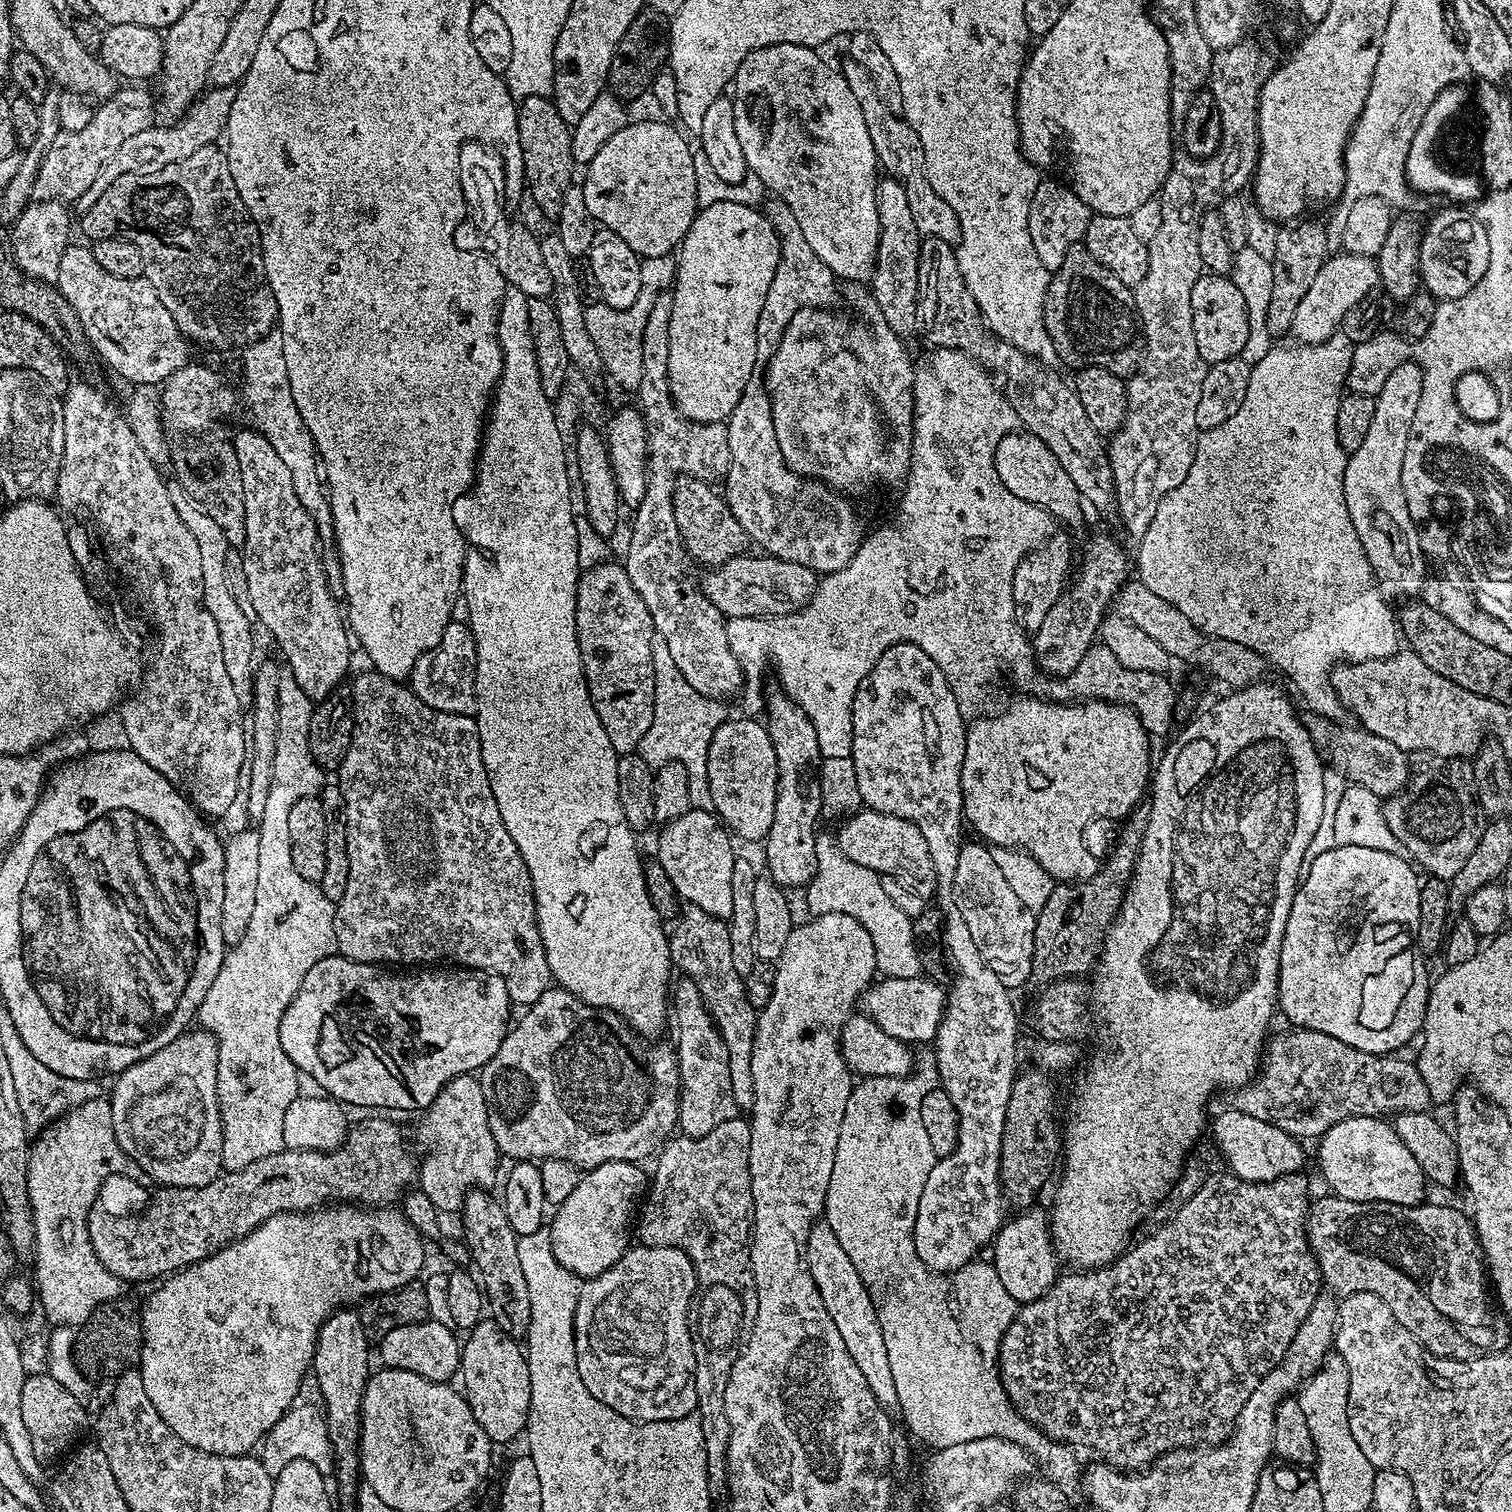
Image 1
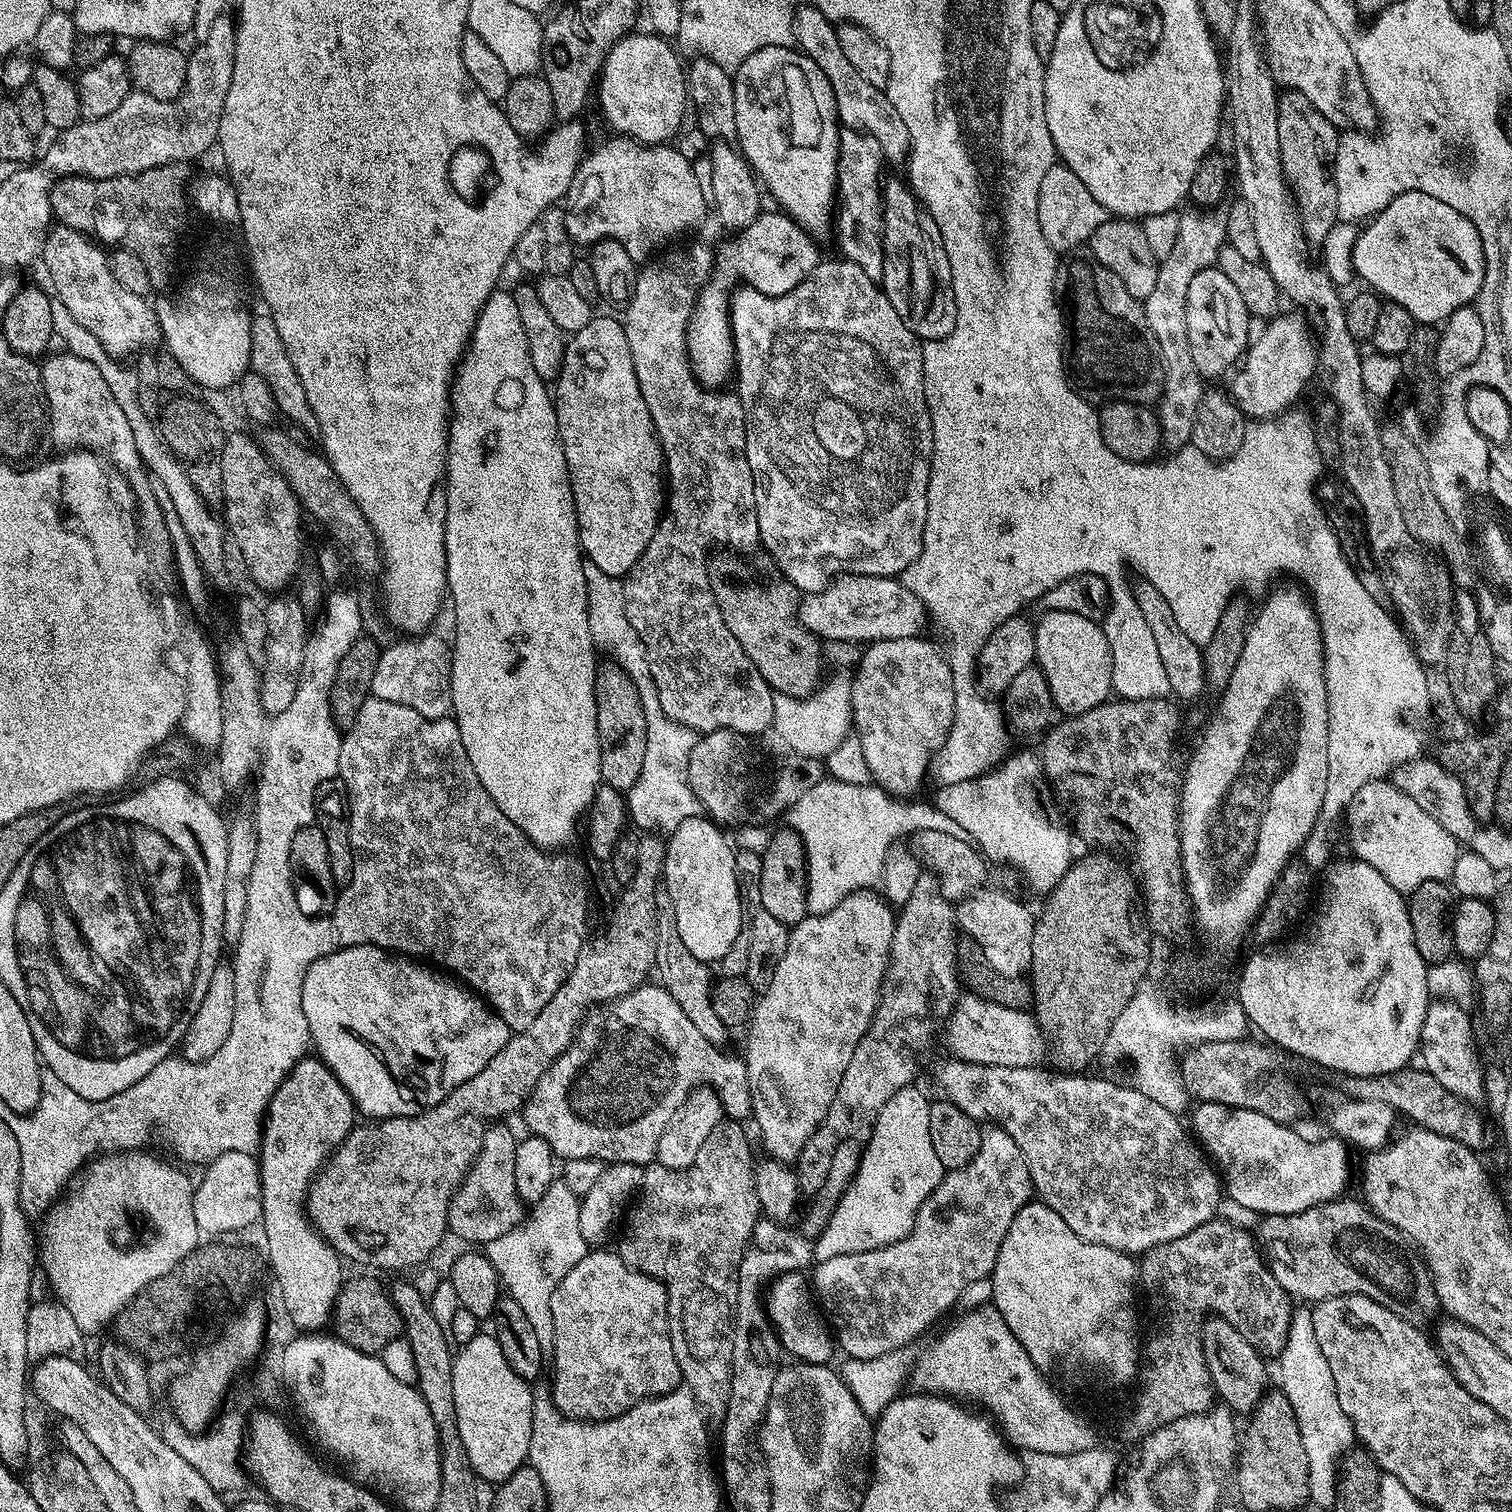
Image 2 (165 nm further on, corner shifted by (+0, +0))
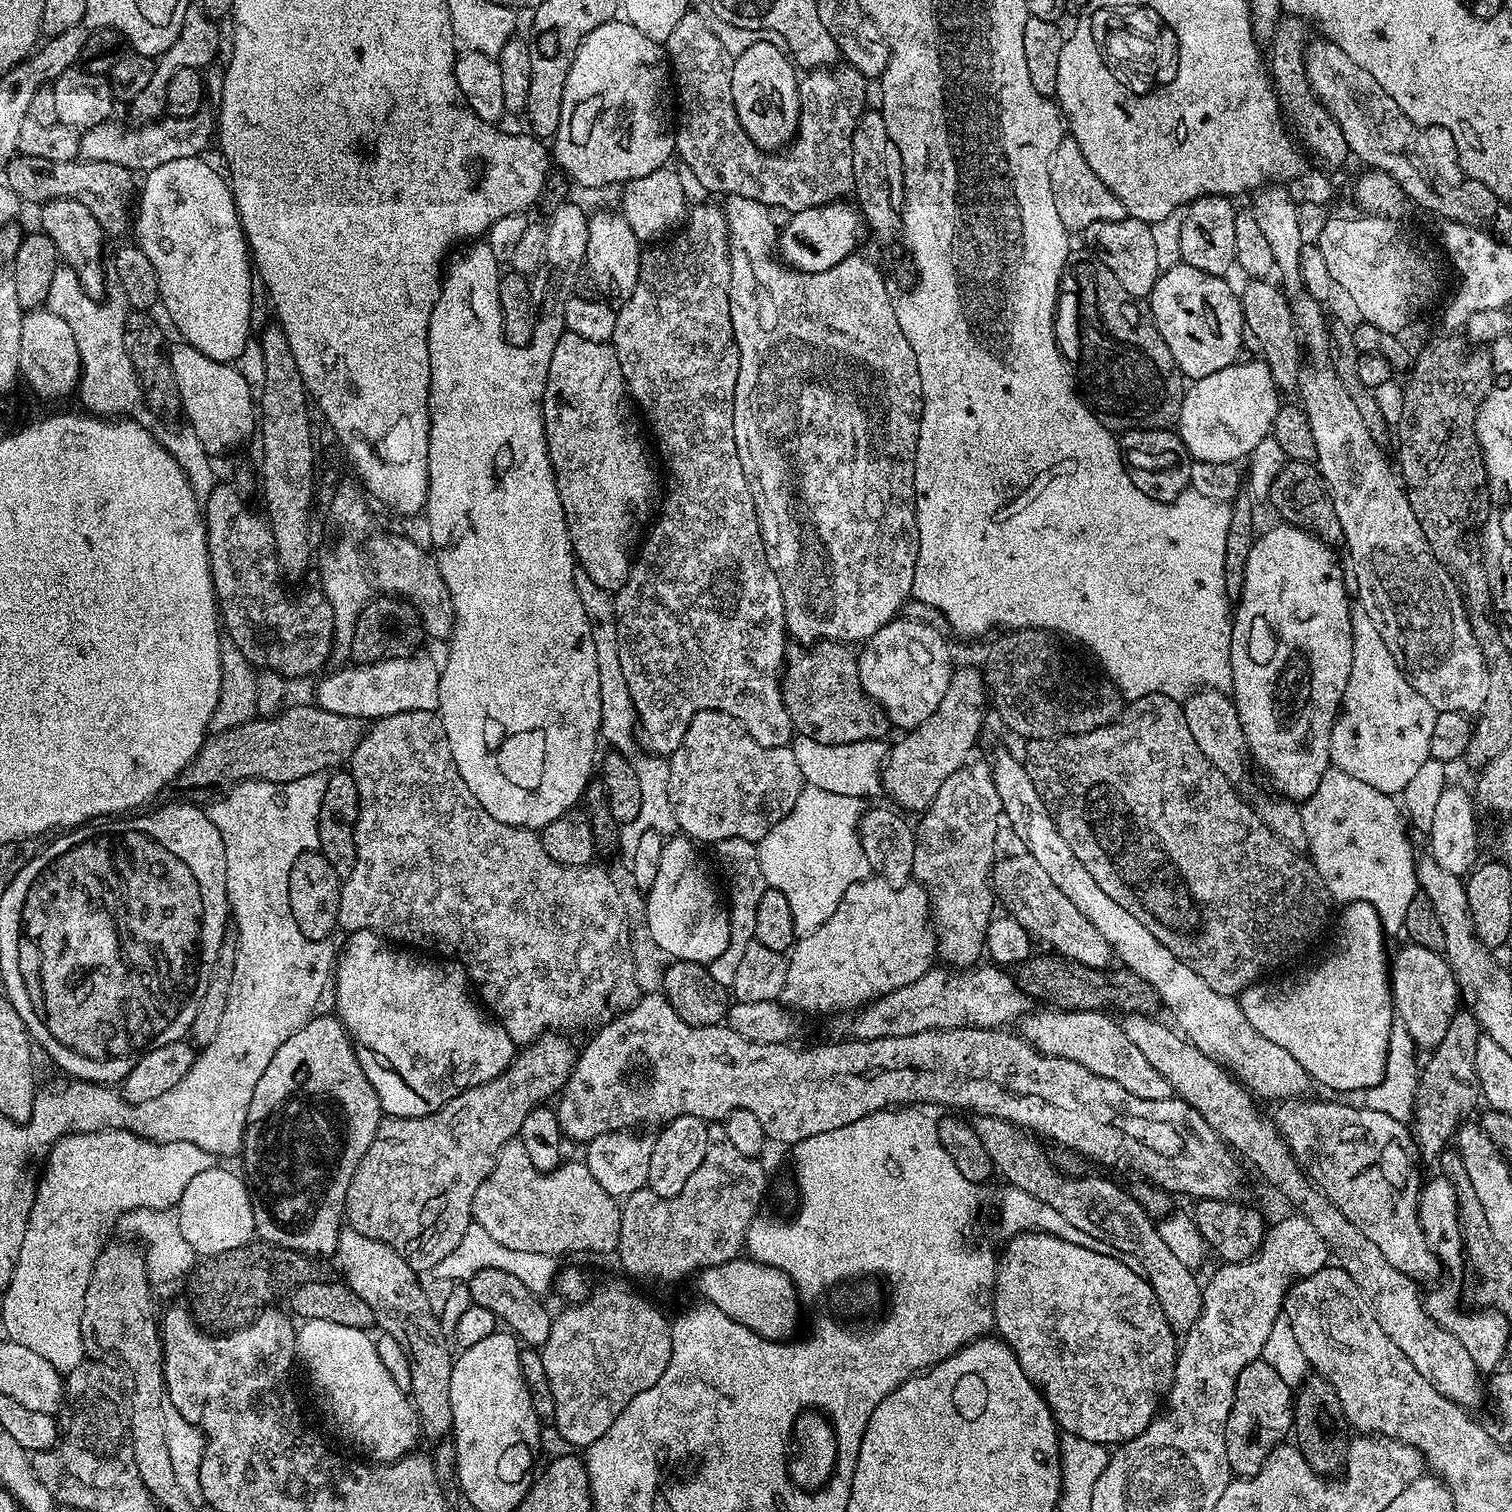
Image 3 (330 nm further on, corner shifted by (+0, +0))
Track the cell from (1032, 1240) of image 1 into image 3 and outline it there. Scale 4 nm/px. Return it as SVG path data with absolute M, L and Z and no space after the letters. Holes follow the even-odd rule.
M1038 1231L1018 1232L1009 1240L1012 1241L1005 1246L1004 1253L1002 1251L999 1253L996 1265L996 1290L992 1293L992 1309L996 1319L994 1328L999 1339L1003 1340L1008 1349L1018 1358L1026 1378L1030 1378L1032 1385L1039 1388L1044 1395L1044 1400L1052 1411L1052 1417L1056 1419L1057 1429L1069 1436L1086 1438L1086 1442L1098 1442L1105 1446L1119 1446L1127 1440L1138 1438L1138 1434L1142 1434L1142 1430L1146 1430L1148 1423L1157 1415L1162 1401L1167 1397L1169 1388L1172 1387L1178 1351L1177 1333L1172 1331L1166 1314L1162 1314L1162 1310L1157 1305L1154 1290L1143 1275L1119 1255L1094 1252L1074 1242L1066 1242L1057 1236Z

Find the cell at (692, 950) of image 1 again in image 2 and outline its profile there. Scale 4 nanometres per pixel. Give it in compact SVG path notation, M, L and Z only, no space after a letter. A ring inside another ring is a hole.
M660 892L660 896L654 894L654 902L660 900L656 907L656 917L658 918L658 950L656 951L655 975L659 983L672 995L674 1002L682 1006L686 1018L690 1022L698 1025L698 1031L702 1038L721 1046L727 1045L730 1028L723 1024L722 1020L714 1012L712 1005L712 992L714 987L714 977L708 973L709 965L703 960L694 958L690 950L686 950L682 938L678 938L678 926L676 925L676 915L672 909L672 899L668 892Z

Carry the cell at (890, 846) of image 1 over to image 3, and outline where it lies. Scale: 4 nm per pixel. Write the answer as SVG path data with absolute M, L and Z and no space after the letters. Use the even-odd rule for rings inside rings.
M1019 855L995 861L990 883L999 903L1001 900L1009 908L1010 916L1025 928L1029 936L1037 941L1045 940L1053 953L1082 966L1107 969L1113 963L1114 953L1106 938L1094 930L1094 922L1090 922L1090 918L1086 918L1086 914L1082 914L1082 910L1078 910L1078 906L1074 906L1054 882L1050 882L1050 874L1046 874L1032 856Z

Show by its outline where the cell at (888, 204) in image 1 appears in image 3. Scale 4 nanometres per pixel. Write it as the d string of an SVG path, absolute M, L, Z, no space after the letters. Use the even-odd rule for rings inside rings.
M695 10L685 12L682 22L674 26L674 34L666 42L667 58L674 77L674 96L678 101L678 127L675 129L675 155L680 164L694 170L698 182L706 186L709 194L724 192L733 196L762 202L766 207L786 206L793 212L801 212L814 206L834 204L853 195L854 154L852 139L854 126L866 111L869 77L847 66L825 66L805 71L800 82L800 127L791 144L783 150L767 153L754 143L742 130L732 101L731 56L718 42L711 23L703 20Z

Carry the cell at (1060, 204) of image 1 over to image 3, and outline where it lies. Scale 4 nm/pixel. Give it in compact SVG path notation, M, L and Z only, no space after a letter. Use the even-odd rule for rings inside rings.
M1065 138L1058 142L1054 154L1048 159L1050 166L1050 190L1054 190L1054 206L1058 206L1058 218L1062 218L1062 226L1067 228L1069 233L1080 234L1086 226L1094 222L1114 222L1125 219L1126 213L1122 202L1090 170L1090 162L1078 150L1078 142L1071 138Z

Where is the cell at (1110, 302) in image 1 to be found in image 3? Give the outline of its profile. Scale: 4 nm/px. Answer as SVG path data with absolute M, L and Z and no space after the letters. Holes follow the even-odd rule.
M1073 251L1064 264L1064 273L1060 279L1060 298L1056 302L1056 342L1060 345L1060 353L1064 355L1064 359L1072 366L1083 399L1090 405L1097 418L1111 428L1113 433L1123 434L1136 429L1171 429L1180 419L1180 407L1186 391L1185 377L1177 368L1166 342L1162 342L1162 334L1158 334L1155 324L1146 315L1145 309L1141 305L1140 309L1136 305L1139 303L1130 294L1126 294L1126 290L1122 290L1122 286L1118 286L1118 278L1114 278L1114 274L1110 274L1110 270L1106 270L1106 266L1102 266L1102 262L1098 262L1091 254L1081 252Z

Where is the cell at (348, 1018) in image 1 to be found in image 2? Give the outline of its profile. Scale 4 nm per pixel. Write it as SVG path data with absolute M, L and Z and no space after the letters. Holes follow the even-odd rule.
M373 944L349 948L340 946L335 952L326 954L318 958L318 962L311 964L302 982L302 1014L306 1014L310 1044L314 1052L316 1048L315 1055L335 1074L338 1082L342 1082L342 1086L356 1105L357 1113L364 1118L417 1116L427 1108L438 1106L454 1089L462 1086L462 1082L474 1078L474 1074L478 1074L478 1070L482 1070L490 1062L490 1058L494 1058L494 1054L498 1054L498 1050L502 1050L502 1046L506 1046L506 1042L514 1034L512 1029L506 1026L506 1022L502 1022L500 1015L492 1011L477 993L465 990L451 975L403 954L393 954L383 948L375 948Z

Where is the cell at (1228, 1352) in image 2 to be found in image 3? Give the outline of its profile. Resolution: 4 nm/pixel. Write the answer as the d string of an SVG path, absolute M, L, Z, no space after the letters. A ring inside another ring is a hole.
M977 1115L975 1119L971 1121L972 1129L978 1138L982 1138L982 1146L993 1169L999 1175L1001 1172L1011 1187L1034 1194L1034 1198L1046 1202L1046 1206L1054 1206L1054 1210L1058 1210L1058 1214L1062 1214L1076 1229L1082 1230L1082 1234L1090 1234L1090 1238L1098 1238L1098 1242L1106 1242L1109 1250L1115 1250L1125 1257L1133 1256L1128 1258L1135 1261L1144 1279L1154 1290L1157 1305L1162 1314L1166 1314L1172 1331L1177 1334L1190 1331L1200 1316L1201 1285L1196 1285L1193 1271L1167 1248L1153 1217L1145 1212L1133 1193L1131 1196L1123 1192L1114 1181L1103 1180L1100 1176L1072 1177L1059 1172L1052 1165L1051 1158L1044 1153L1045 1145L1039 1139L1000 1116Z

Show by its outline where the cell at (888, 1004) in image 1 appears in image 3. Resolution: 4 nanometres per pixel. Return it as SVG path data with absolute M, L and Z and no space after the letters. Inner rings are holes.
M1040 1010L1044 1012L1029 1011L1028 1015L1023 1017L1024 1032L1023 1039L1027 1040L1037 1052L1043 1056L1061 1056L1067 1060L1078 1062L1078 1066L1086 1066L1086 1070L1090 1070L1094 1074L1098 1074L1102 1078L1110 1078L1110 1082L1118 1082L1118 1086L1122 1086L1130 1094L1134 1094L1138 1098L1146 1098L1147 1100L1166 1100L1173 1095L1170 1085L1166 1082L1166 1078L1162 1078L1162 1074L1158 1074L1158 1070L1154 1070L1154 1066L1150 1066L1150 1062L1146 1062L1146 1057L1142 1055L1142 1050L1138 1050L1138 1046L1134 1046L1134 1042L1130 1042L1130 1038L1126 1038L1126 1034L1120 1028L1119 1023L1114 1019L1111 1020L1107 1011L1098 1012L1069 1012L1067 1010Z

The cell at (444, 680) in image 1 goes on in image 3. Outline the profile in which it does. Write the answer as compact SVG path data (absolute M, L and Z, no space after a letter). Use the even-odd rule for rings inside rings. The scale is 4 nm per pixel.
M394 656L373 664L361 664L332 672L316 688L319 707L330 714L375 722L382 716L403 712L436 712L440 668L428 656Z

